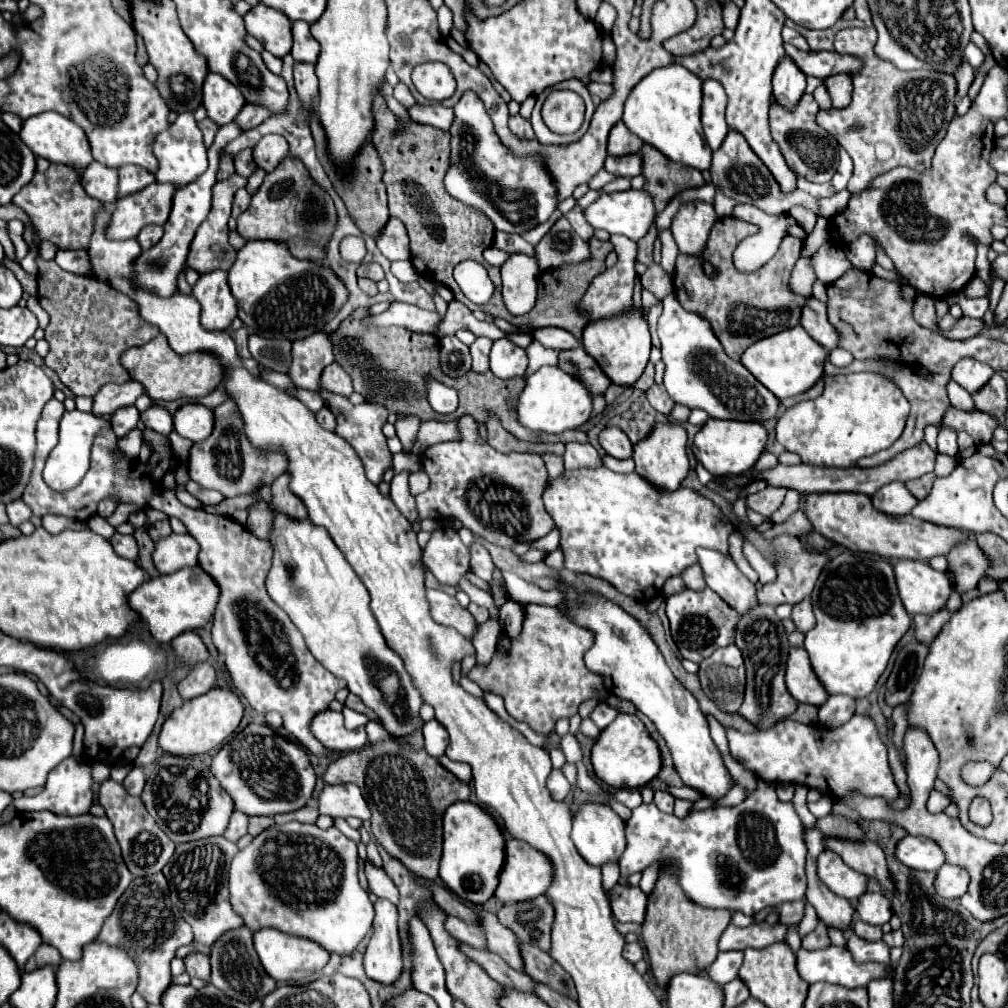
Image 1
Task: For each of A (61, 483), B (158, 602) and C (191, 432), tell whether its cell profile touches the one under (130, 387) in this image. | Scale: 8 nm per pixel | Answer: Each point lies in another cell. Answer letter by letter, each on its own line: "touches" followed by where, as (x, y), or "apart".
A: touches (97, 415)
B: apart
C: apart

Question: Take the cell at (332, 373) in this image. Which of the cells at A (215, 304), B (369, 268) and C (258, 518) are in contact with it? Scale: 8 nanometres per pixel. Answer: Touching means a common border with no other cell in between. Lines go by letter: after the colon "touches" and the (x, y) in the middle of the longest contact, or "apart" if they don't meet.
A: apart
B: apart
C: apart

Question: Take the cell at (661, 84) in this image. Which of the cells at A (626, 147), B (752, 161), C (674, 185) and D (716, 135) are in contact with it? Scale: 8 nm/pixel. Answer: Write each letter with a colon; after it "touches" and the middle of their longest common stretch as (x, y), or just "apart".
A: touches (632, 131)
B: touches (711, 160)
C: touches (672, 159)
D: touches (700, 119)

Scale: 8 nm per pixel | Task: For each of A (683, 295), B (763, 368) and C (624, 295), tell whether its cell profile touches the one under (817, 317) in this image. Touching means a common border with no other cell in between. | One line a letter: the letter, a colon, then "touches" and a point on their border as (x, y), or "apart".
A: touches (801, 309)
B: touches (813, 338)
C: apart

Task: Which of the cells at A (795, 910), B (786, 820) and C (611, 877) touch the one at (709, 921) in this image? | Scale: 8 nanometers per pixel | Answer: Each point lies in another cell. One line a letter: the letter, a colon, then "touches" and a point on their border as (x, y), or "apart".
A: apart
B: touches (694, 901)
C: apart

